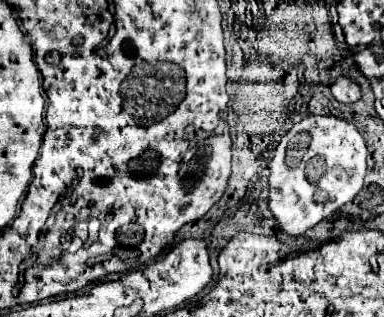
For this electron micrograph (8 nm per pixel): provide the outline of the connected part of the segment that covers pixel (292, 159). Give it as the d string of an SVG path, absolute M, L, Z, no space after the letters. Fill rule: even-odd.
M306 116L298 124L294 124L280 140L276 154L270 162L270 210L278 222L278 230L290 234L290 236L300 236L308 228L316 226L320 220L332 216L340 206L350 202L364 184L366 176L366 158L368 158L368 146L358 128L336 116Z

